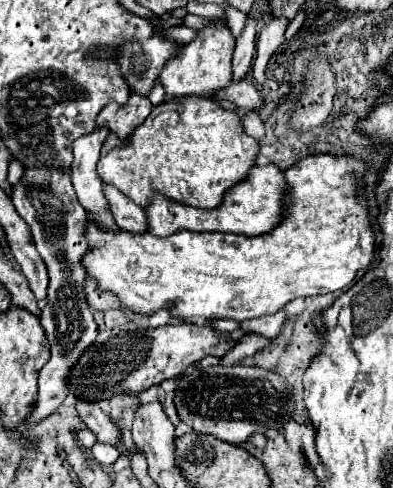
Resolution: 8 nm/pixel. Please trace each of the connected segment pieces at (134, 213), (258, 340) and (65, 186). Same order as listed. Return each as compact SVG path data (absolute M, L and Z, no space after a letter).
M104 185L104 195L110 203L108 211L112 213L116 225L120 225L126 231L146 231L146 217L140 205L130 201L114 185Z
M244 335L242 339L236 341L234 349L230 349L222 359L220 363L222 365L234 365L234 363L240 363L244 357L248 355L254 355L258 349L262 349L264 345L268 345L270 341L260 337L260 335Z
M38 165L38 167L24 167L22 179L12 187L12 203L18 211L18 215L28 223L36 249L40 257L44 259L50 275L48 285L48 305L42 309L40 323L46 331L46 337L52 347L50 361L40 369L38 377L38 399L30 411L30 417L26 419L28 427L38 425L46 417L50 417L60 403L68 395L66 377L80 357L80 353L92 345L92 341L98 335L98 325L92 317L92 311L84 299L82 285L86 281L86 273L82 273L82 265L78 261L82 259L82 253L86 253L88 245L82 237L84 223L88 219L88 213L78 203L74 187L70 183L70 171Z

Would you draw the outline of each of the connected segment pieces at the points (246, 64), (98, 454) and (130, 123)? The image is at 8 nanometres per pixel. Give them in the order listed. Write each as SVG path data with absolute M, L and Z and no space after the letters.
M248 15L246 17L246 25L236 41L236 51L234 51L234 61L232 61L232 79L238 81L246 75L246 71L250 69L252 57L256 53L256 33L258 33L258 21Z
M96 443L96 445L92 447L92 455L94 455L94 459L96 459L100 465L104 465L104 467L110 467L110 465L120 457L120 453L118 453L116 447L112 447L112 445L102 445L102 443Z
M132 93L126 105L108 101L108 105L98 113L96 123L108 125L108 129L112 129L120 139L126 139L138 127L138 123L142 123L150 115L150 111L152 103L148 101L148 97Z

